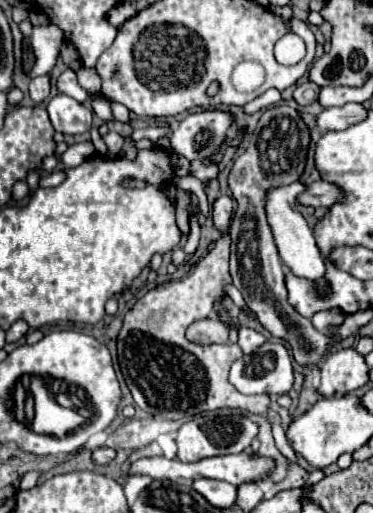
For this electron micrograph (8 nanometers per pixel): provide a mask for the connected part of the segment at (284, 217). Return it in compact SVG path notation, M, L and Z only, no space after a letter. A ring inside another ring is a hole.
M299 181L291 183L291 185L283 185L283 187L271 187L265 195L265 215L267 215L267 223L273 231L279 255L281 255L283 263L293 271L293 275L317 281L319 285L325 285L325 281L323 281L325 263L321 261L321 255L317 253L317 245L313 241L313 231L309 229L309 225L302 215L297 215L296 210L291 210L296 204L297 193L301 193L301 189L305 189L305 185Z

